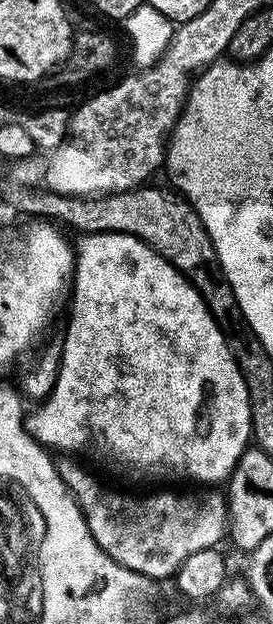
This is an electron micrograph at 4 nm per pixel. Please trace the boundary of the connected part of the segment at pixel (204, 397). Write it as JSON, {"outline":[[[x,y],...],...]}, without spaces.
{"outline":[[[89,233],[78,238],[77,244],[74,246],[75,264],[73,266],[73,285],[75,281],[75,290],[71,293],[71,318],[67,321],[67,330],[63,333],[63,341],[61,340],[61,348],[59,350],[59,374],[55,380],[55,386],[52,387],[51,393],[47,397],[42,398],[38,402],[39,405],[35,410],[28,412],[25,417],[25,424],[28,433],[39,442],[40,445],[48,450],[64,449],[64,454],[79,455],[75,453],[88,453],[91,457],[96,457],[99,461],[104,461],[107,465],[112,465],[119,473],[128,473],[135,481],[167,481],[170,477],[188,477],[191,481],[219,481],[226,482],[230,477],[233,467],[237,463],[237,459],[241,459],[241,455],[249,447],[251,436],[251,416],[249,415],[249,391],[245,387],[245,379],[241,375],[241,371],[237,367],[237,363],[233,359],[233,355],[227,346],[227,335],[224,330],[220,329],[219,324],[213,319],[213,315],[209,311],[209,307],[201,299],[201,295],[192,285],[189,284],[186,277],[182,273],[170,265],[161,255],[157,255],[157,251],[153,251],[141,239],[137,239],[128,233]]]}

